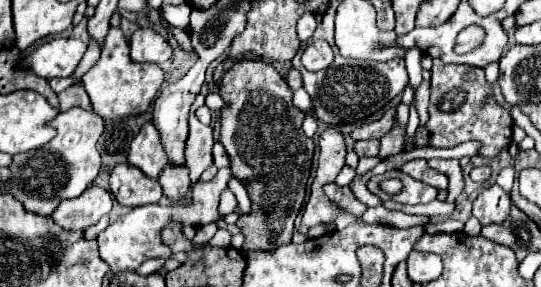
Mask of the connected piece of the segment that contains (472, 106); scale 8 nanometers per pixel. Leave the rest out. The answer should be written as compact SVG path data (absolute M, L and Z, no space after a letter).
M433 59L432 92L430 92L430 120L424 128L416 132L416 146L432 148L454 148L462 142L478 141L484 146L480 150L483 157L494 157L512 142L512 116L494 98L482 108L486 96L490 96L490 86L486 84L484 70L474 66L446 64Z

